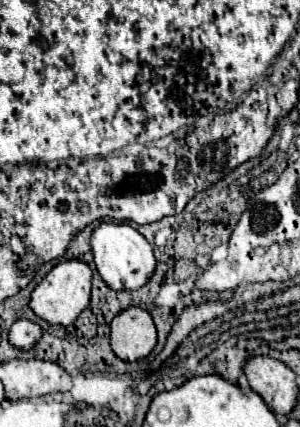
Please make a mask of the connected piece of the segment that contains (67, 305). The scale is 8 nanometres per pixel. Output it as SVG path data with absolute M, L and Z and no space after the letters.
M66 260L56 264L50 270L50 274L36 286L36 290L32 292L30 308L38 318L46 320L48 324L70 326L76 322L78 314L86 310L86 306L90 304L90 290L92 290L92 270L88 268L88 264L80 260Z

